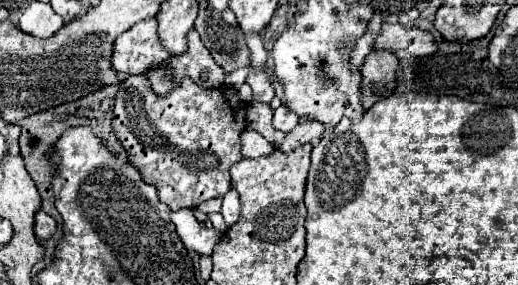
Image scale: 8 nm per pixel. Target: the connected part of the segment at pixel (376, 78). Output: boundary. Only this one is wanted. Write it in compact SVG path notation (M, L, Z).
M370 52L362 66L362 96L360 102L368 110L374 102L392 94L396 86L394 74L398 68L398 56L392 52Z

